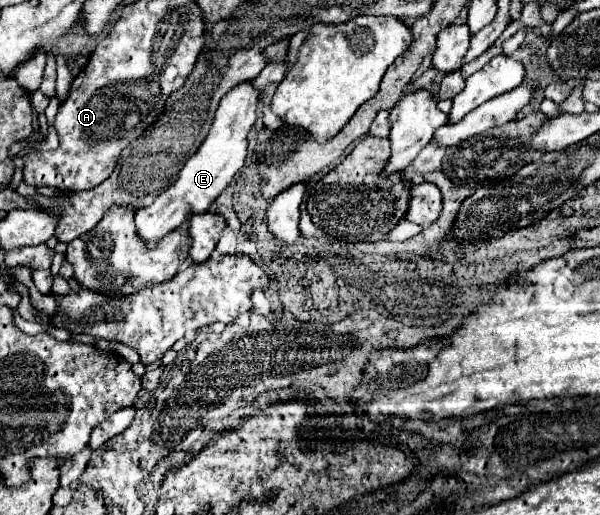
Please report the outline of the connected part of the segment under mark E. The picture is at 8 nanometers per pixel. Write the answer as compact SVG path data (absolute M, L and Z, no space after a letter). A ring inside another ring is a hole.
M242 81L234 85L222 97L206 141L198 147L198 153L194 153L190 161L186 161L186 165L178 173L178 179L166 191L162 191L152 205L138 209L134 217L136 229L150 247L154 247L166 233L180 227L188 215L208 211L210 203L228 187L232 177L242 169L248 147L248 131L256 123L258 95L260 91L252 85L252 81Z

